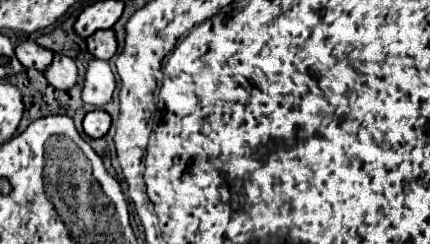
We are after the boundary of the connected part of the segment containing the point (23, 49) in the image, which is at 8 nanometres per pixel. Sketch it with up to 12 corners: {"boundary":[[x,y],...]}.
{"boundary":[[32,40],[16,44],[22,66],[42,72],[54,54]]}

